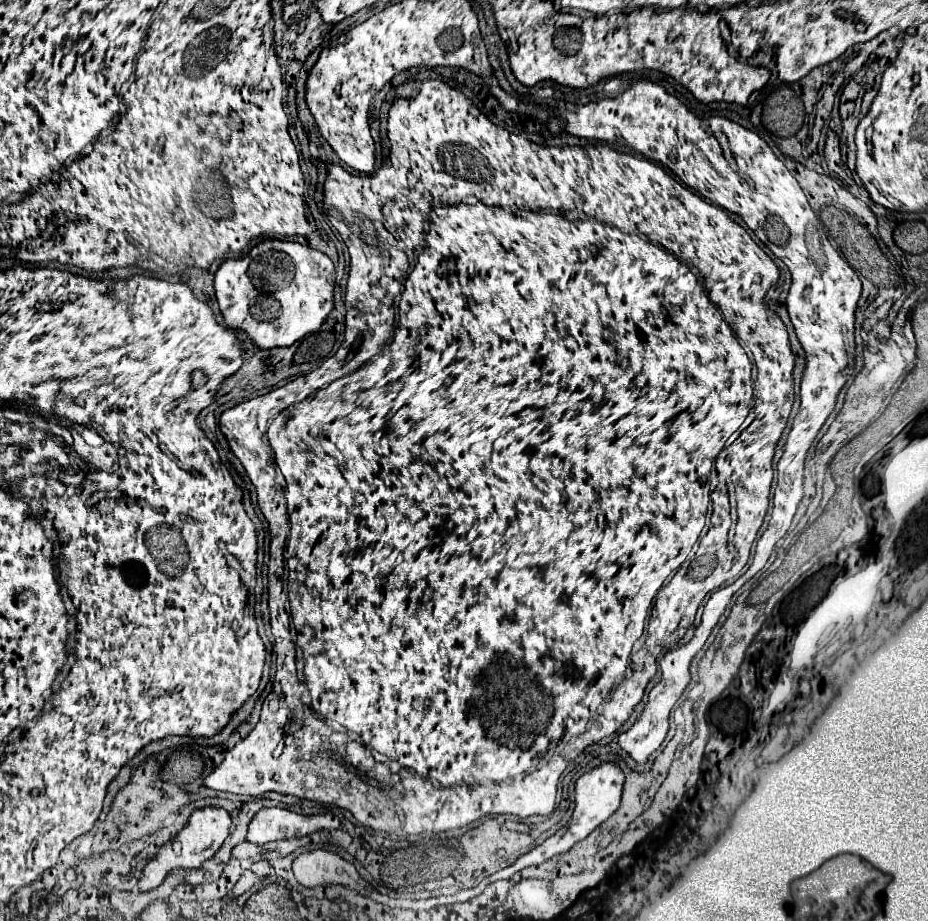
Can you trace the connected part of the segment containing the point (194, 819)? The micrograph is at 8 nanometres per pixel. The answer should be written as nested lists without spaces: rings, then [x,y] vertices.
[[[206,807],[206,809],[198,809],[192,813],[188,825],[172,839],[168,841],[160,853],[144,867],[144,873],[142,873],[142,879],[138,881],[138,887],[140,891],[152,891],[156,887],[162,885],[162,881],[166,879],[166,875],[174,869],[200,869],[200,865],[210,859],[218,849],[220,845],[224,843],[224,839],[228,837],[230,833],[230,815],[224,811],[224,809],[218,809],[218,807]]]

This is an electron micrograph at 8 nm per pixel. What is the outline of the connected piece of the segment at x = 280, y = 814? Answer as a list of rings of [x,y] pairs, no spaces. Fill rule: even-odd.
[[[260,809],[248,827],[248,841],[254,845],[264,845],[270,841],[292,839],[312,835],[322,829],[338,829],[340,819],[332,813],[326,815],[298,815],[288,809]]]

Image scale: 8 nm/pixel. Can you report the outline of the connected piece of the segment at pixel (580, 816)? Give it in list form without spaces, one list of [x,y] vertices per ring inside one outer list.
[[[602,763],[602,765],[596,767],[594,771],[584,773],[582,777],[578,777],[576,787],[574,787],[574,791],[576,791],[576,801],[574,801],[576,807],[574,807],[574,813],[572,813],[570,821],[568,821],[566,827],[562,829],[562,833],[558,833],[558,835],[554,835],[554,837],[548,837],[542,845],[538,845],[538,847],[534,847],[532,851],[528,851],[528,853],[524,853],[522,857],[518,857],[514,865],[510,865],[510,867],[506,867],[506,869],[502,869],[502,871],[496,871],[494,875],[482,879],[480,885],[476,885],[474,889],[468,889],[468,891],[466,891],[468,899],[480,895],[488,883],[498,881],[498,879],[512,877],[514,873],[518,873],[518,871],[522,871],[522,869],[526,869],[526,867],[530,867],[530,865],[540,865],[540,863],[552,859],[554,855],[566,853],[566,851],[568,851],[570,847],[574,847],[578,841],[586,839],[598,825],[602,825],[602,823],[618,809],[618,805],[620,805],[620,795],[622,795],[622,783],[624,783],[624,773],[622,773],[622,769],[620,769],[618,765],[614,765],[614,763]]]

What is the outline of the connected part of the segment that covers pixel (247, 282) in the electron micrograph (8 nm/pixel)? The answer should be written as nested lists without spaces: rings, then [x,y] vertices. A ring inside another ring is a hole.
[[[266,239],[256,243],[248,255],[240,259],[226,259],[214,273],[214,293],[224,315],[224,321],[232,329],[248,333],[258,349],[290,347],[308,333],[314,333],[328,313],[334,309],[334,265],[328,255],[300,243]]]

